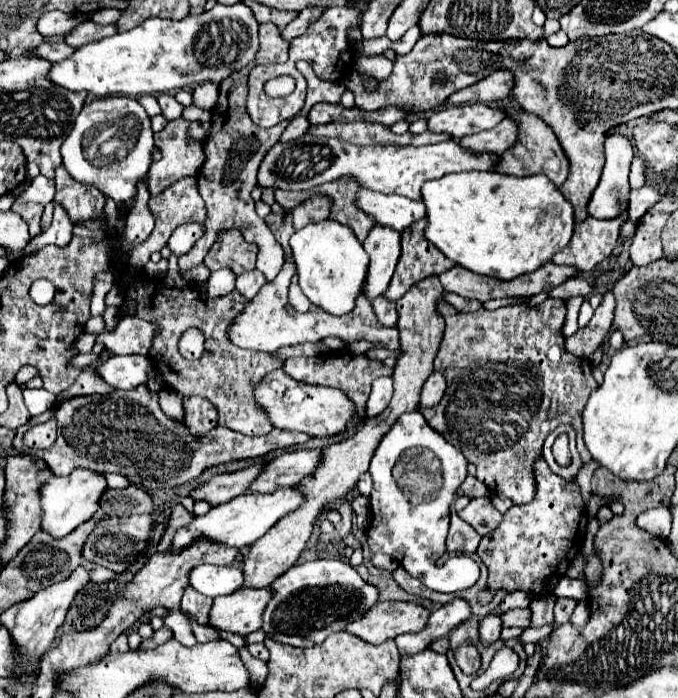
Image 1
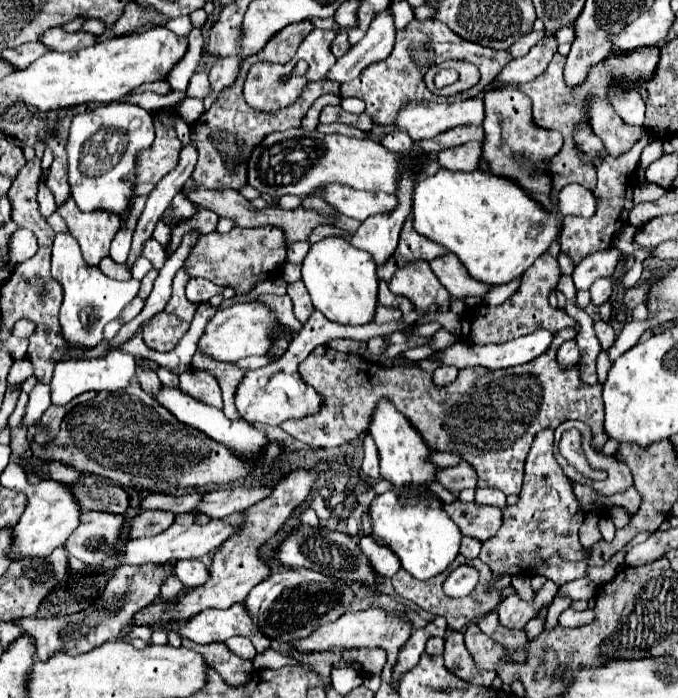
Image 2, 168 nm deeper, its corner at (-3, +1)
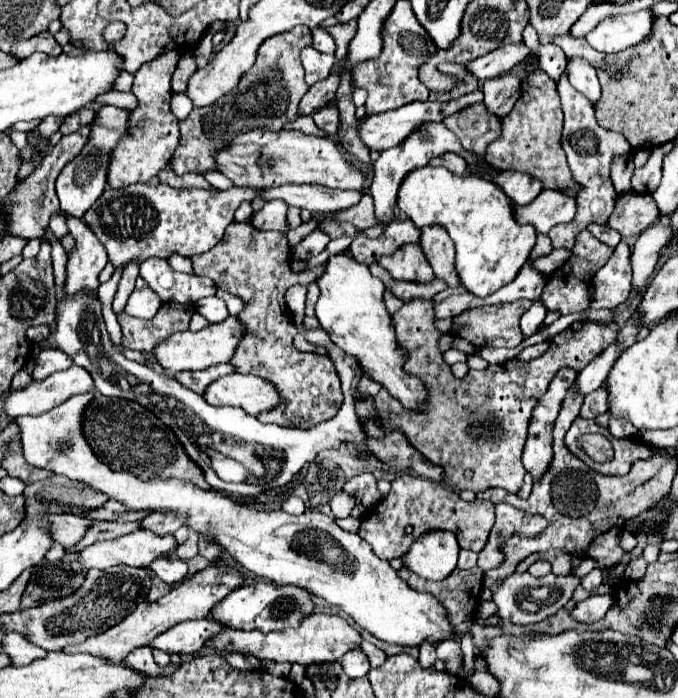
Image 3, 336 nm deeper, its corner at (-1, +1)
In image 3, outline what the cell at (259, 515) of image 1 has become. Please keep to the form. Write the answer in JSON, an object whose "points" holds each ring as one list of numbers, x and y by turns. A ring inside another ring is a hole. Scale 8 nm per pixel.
{"points":[[134,530,122,538,106,540,84,548,78,556,82,568,110,568,118,564,146,568,160,554,172,552,176,548,174,536,156,536,146,530]]}

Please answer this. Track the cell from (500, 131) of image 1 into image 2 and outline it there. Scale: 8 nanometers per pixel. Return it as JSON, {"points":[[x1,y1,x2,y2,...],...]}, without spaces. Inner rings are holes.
{"points":[[468,142,468,144,460,144,448,150,442,150,438,154,440,164,448,170,464,170,464,172,472,172,478,168,480,164,480,156,482,156,482,142]]}

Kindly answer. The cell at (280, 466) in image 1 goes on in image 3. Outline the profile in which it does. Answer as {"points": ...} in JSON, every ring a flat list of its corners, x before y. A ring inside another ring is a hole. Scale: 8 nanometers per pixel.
{"points":[[148,514,140,520,140,530,150,530,156,536,174,534,182,526,182,520,172,514]]}

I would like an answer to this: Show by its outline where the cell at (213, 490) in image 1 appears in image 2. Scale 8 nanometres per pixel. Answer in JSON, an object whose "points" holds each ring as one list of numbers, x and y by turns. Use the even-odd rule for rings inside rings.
{"points":[[190,492,190,494,182,494,182,496,150,494,142,502,142,508,144,510,170,510,170,512,178,514,178,512,188,512,188,510,196,508,196,504,200,504,202,498,204,498,202,492]]}

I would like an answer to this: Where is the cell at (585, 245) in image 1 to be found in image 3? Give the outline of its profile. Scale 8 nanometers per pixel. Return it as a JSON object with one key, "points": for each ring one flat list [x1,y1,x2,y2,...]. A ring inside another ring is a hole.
{"points":[[566,74,558,82,558,94,560,94,560,102,564,108,562,148,568,156,568,166,572,170,574,180,580,184,580,190,576,196,578,212,576,212,574,220,568,224,554,226,550,230,550,240,552,240,552,248,572,250,576,234,580,230,584,230,590,222,606,224,608,216,612,214,614,202,616,202,616,190,614,190,614,184,610,180,610,164,612,164,614,156,630,152,632,148,618,132,606,132,602,126,598,126,590,100,586,100,586,96,582,96,580,92,574,92,574,86,566,80]]}

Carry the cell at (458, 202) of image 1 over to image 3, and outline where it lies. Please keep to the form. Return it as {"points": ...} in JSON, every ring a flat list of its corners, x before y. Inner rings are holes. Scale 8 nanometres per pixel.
{"points":[[422,166,404,176,396,204,416,228,434,224,446,228,456,246,454,268,460,284,478,298,486,298,510,284,536,244,534,226,520,226,514,220,510,198,494,182,480,176,462,178,446,168]]}

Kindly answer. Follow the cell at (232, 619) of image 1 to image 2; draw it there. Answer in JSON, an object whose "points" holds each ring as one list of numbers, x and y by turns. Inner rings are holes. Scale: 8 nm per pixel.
{"points":[[234,604,228,610,208,608,192,620,188,620,184,626,180,626,180,636,190,638,198,644,210,644,210,642,226,642,232,636,246,636,252,640,258,652,264,652,270,646,270,640,256,628,252,618,248,618,248,612,244,604]]}

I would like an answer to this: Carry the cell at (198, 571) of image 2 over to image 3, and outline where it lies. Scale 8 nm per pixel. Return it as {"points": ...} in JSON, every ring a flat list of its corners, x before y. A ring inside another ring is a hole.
{"points":[[174,554,166,556,166,558,156,558,150,566,148,566,162,582,168,582,168,584,178,584,180,580,186,578,188,574,188,566,184,560,176,558]]}

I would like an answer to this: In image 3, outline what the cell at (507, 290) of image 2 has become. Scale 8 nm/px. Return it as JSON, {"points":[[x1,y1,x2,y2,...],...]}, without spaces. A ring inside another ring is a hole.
{"points":[[560,248,553,249,552,252,538,259,529,259,528,262,543,274,550,275,558,268,561,268,570,258,571,251]]}

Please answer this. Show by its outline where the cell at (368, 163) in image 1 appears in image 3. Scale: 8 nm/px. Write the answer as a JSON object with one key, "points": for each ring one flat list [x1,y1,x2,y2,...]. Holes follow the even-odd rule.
{"points":[[248,130,230,140,230,144,216,156,218,170,232,180,234,186,274,188,282,184,322,184,326,188,360,190,364,176,358,166,344,160,340,146,328,138,308,136,298,130]]}

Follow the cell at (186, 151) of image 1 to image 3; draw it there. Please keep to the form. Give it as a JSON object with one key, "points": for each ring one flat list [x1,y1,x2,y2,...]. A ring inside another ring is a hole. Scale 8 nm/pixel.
{"points":[[168,52,136,72,132,94,138,98,138,106,130,112,130,132,126,132,126,136,114,146,114,152,110,152,110,170,106,172,106,182,110,188,148,182,168,166,178,146,178,118,170,110,170,78,178,58,178,52]]}

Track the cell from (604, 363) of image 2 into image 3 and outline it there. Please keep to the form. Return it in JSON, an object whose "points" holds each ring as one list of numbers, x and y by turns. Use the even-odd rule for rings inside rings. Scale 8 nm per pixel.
{"points":[[604,388,596,390,594,394,588,394,586,400,582,402,582,408,580,408,580,414,578,416,580,418,596,418,596,416,608,412,606,398,608,398,608,394,606,394]]}

